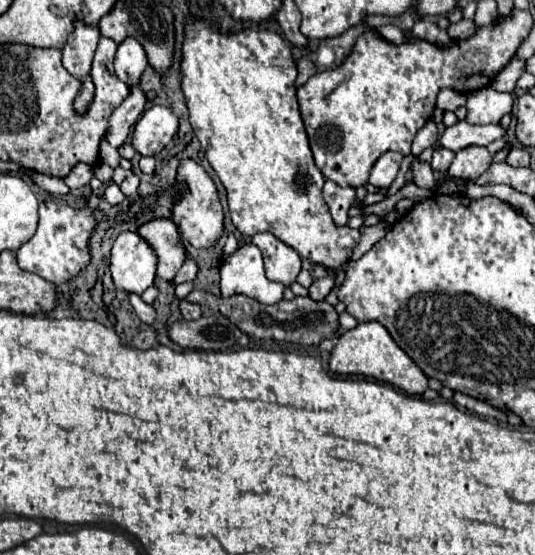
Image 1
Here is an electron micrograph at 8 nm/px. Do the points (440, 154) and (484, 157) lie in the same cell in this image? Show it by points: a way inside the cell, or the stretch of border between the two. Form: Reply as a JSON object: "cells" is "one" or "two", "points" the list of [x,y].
{"cells":"two","points":[[447,174],[450,165],[454,160],[455,154]]}

